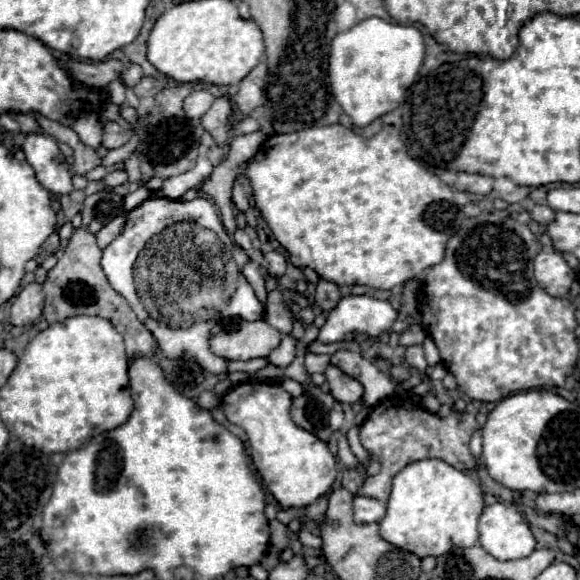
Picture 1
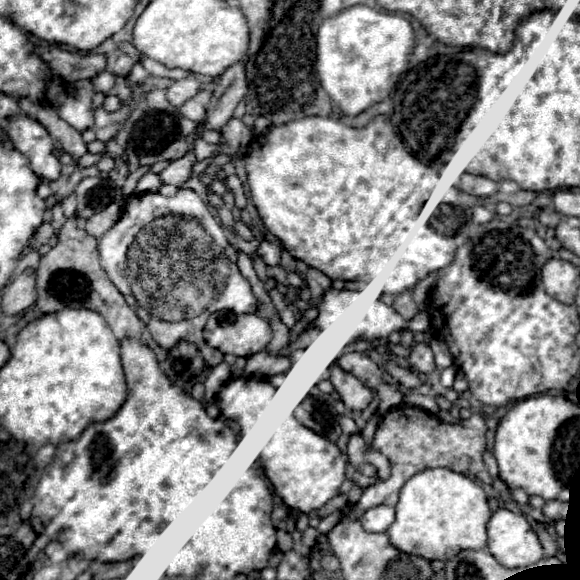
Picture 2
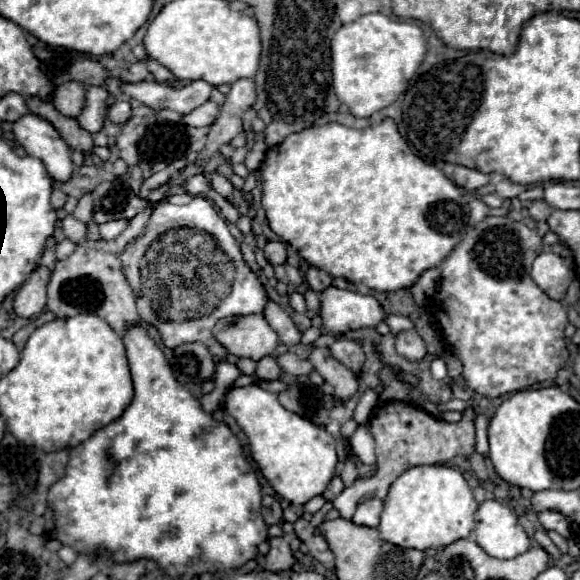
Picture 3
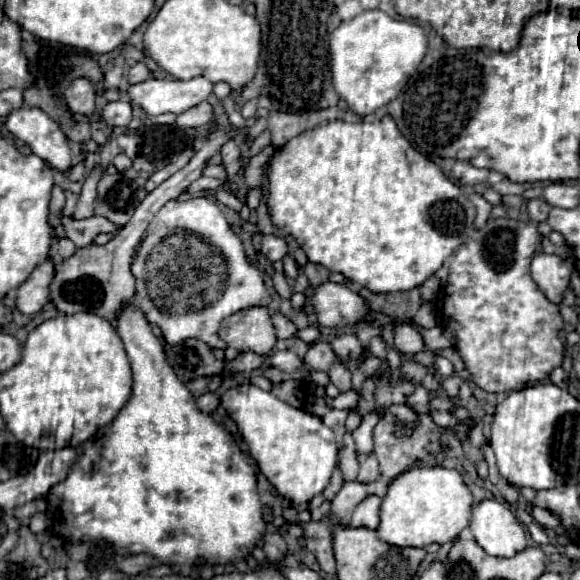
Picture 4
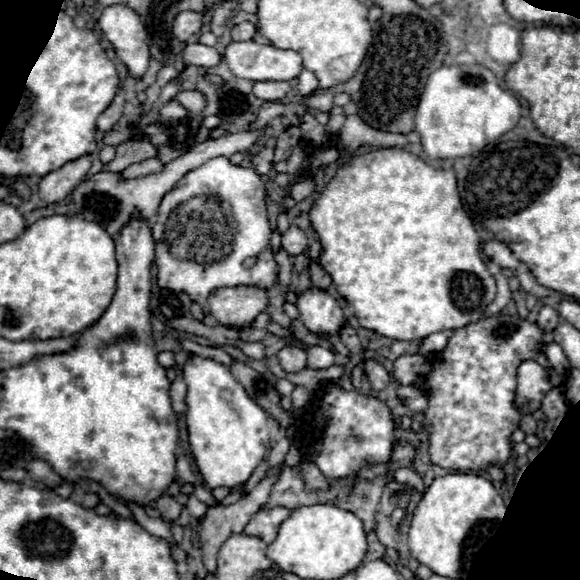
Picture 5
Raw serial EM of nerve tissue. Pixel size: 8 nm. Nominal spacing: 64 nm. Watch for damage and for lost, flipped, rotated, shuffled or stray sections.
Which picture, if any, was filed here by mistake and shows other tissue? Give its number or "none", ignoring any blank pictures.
none

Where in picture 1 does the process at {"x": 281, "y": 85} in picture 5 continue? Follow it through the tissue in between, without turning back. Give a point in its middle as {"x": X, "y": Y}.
{"x": 215, "y": 122}

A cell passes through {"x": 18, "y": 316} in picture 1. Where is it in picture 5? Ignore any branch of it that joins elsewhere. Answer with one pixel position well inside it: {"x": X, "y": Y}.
{"x": 55, "y": 185}

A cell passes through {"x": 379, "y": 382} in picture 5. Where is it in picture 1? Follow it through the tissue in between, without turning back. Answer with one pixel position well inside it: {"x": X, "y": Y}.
{"x": 414, "y": 355}

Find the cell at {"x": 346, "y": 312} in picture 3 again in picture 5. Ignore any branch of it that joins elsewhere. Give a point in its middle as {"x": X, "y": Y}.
{"x": 320, "y": 313}

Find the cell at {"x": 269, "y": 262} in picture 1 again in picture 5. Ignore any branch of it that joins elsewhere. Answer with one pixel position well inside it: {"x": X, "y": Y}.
{"x": 294, "y": 241}

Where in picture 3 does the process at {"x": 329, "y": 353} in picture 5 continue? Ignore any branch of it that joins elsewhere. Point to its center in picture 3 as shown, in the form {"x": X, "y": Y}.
{"x": 349, "y": 352}

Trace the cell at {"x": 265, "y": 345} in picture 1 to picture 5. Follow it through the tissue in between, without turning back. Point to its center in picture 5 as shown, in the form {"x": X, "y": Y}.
{"x": 235, "y": 307}

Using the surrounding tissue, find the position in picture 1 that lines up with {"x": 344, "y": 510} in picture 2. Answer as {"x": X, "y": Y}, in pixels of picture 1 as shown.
{"x": 336, "y": 504}

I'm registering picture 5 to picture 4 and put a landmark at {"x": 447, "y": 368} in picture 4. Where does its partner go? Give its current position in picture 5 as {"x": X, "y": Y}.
{"x": 401, "y": 426}

